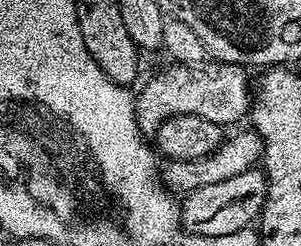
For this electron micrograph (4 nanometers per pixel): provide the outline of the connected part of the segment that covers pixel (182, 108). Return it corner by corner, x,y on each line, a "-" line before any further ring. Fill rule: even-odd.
209,61
196,67
173,63
166,71
151,76
145,88
136,92
133,108
137,127
142,136
153,137
163,121
176,115
194,115
222,129
228,128
228,123
237,123
248,116
251,106
249,75
250,72
237,63

